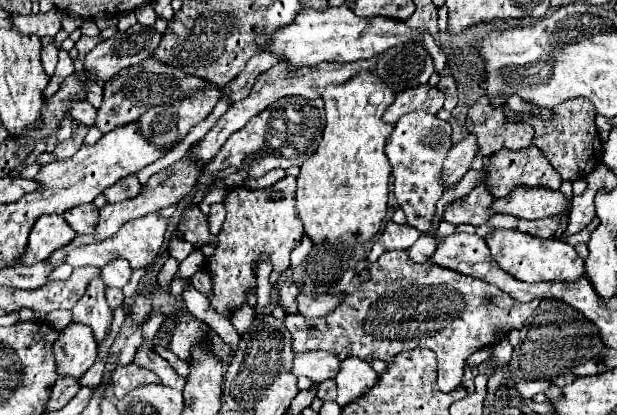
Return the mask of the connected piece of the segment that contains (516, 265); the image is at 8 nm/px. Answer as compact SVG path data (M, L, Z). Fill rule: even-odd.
M493 230L485 238L493 260L503 268L507 274L521 282L547 282L547 280L577 280L585 274L583 260L575 252L575 248L567 242L561 242L557 238L539 240L539 236L527 236L519 230Z

